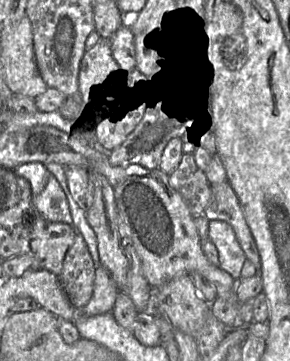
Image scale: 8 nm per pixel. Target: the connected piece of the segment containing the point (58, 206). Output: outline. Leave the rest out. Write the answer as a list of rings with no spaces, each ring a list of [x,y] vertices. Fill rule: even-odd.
[[[49,174],[44,190],[33,197],[33,205],[44,219],[72,225],[72,217],[66,196],[56,178]]]

